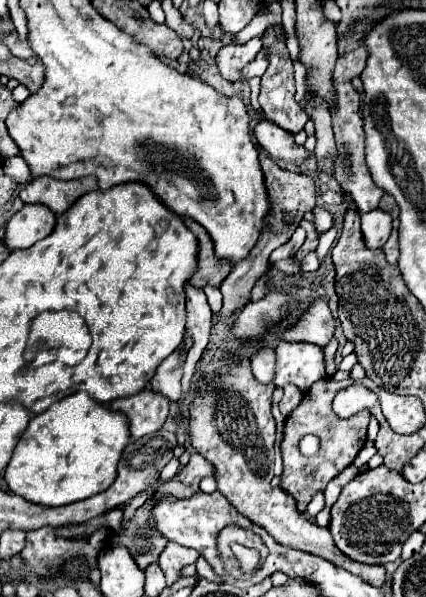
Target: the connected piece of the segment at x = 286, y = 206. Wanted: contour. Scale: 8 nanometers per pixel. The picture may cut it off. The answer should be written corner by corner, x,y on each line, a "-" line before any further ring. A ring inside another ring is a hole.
257,146
257,150
259,150
261,168
263,168
263,174
265,174
265,186
267,186
269,198
271,198
271,214
269,214
271,230
261,234
259,244
273,250
273,248
285,244
291,238
291,234
295,232
295,228
299,226
303,214
315,208
315,180
311,176
305,176
305,174
283,170
281,166
275,164
275,160
271,156
267,156
267,152
261,146

